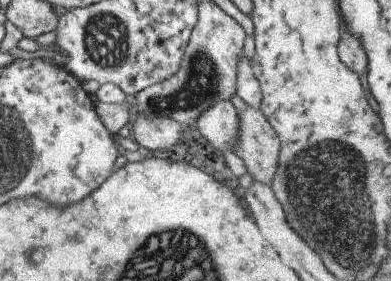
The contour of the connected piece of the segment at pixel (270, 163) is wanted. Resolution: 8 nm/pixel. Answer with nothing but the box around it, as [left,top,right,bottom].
[233,107,280,187]

